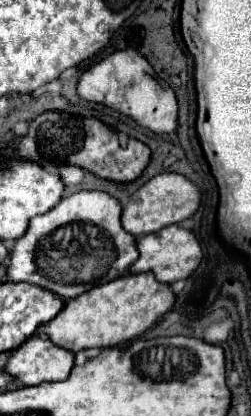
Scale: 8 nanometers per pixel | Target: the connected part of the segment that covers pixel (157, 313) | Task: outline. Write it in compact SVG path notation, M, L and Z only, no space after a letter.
M152 273L144 275L124 275L110 283L98 285L88 293L74 297L66 303L60 315L48 325L40 327L38 333L46 333L50 341L58 347L80 351L90 347L118 347L130 343L152 329L176 303L176 293L168 283L156 281Z

